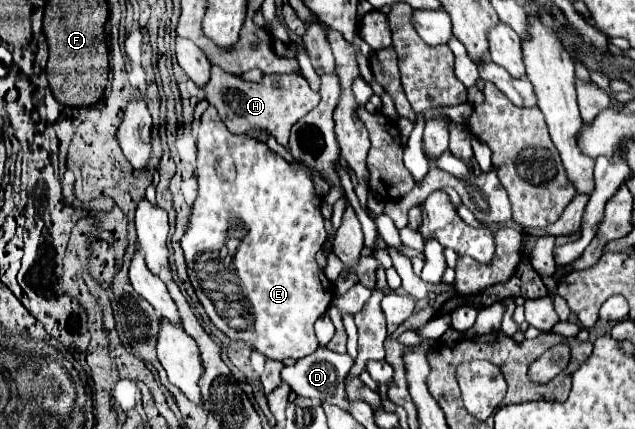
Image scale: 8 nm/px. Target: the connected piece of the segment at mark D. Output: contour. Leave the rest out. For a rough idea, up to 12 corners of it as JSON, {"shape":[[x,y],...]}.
{"shape":[[317,348],[281,370],[297,394],[349,412],[349,354]]}

